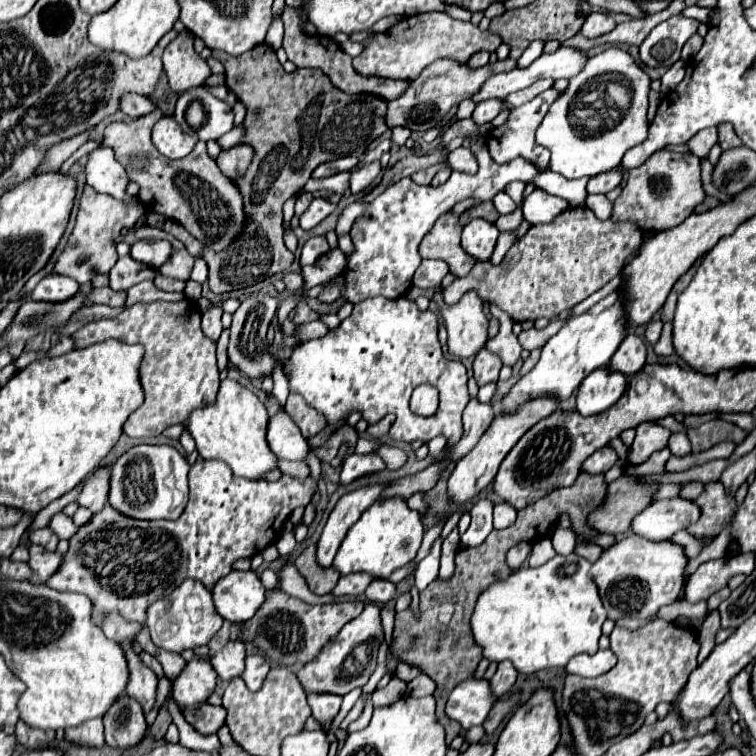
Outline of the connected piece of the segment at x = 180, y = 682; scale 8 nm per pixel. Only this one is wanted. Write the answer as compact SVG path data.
M195 657L183 669L183 673L173 683L173 699L179 707L201 705L215 691L217 673L207 659Z

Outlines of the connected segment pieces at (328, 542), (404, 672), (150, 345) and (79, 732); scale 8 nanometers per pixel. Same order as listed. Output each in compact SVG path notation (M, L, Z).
M373 483L373 485L365 485L361 489L355 489L347 495L343 495L335 509L331 511L327 525L321 533L321 539L317 543L317 563L321 567L329 567L333 563L333 557L341 545L341 541L345 539L347 531L351 529L351 525L361 517L361 513L375 503L381 493L387 489L389 485L381 485L381 483Z
M402 662L397 664L396 671L393 676L399 677L399 679L403 679L403 681L409 683L421 673L422 672L418 667L413 667L407 663Z
M185 299L179 303L155 301L155 303L137 303L127 307L115 319L97 319L79 329L75 335L75 347L87 347L93 343L101 343L105 339L119 339L125 343L139 343L145 347L145 359L141 363L141 385L145 389L145 403L129 417L125 423L125 433L129 437L151 437L161 435L169 425L183 423L195 409L213 405L219 391L219 369L215 357L215 343L209 341L201 331L201 313L195 301Z
M101 719L85 721L85 725L79 725L77 729L67 729L65 739L75 745L81 745L81 747L97 747L99 749L105 745L103 723L101 723Z

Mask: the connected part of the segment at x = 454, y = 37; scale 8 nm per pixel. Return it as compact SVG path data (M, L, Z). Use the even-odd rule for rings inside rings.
M421 13L415 17L405 17L401 23L393 25L385 33L377 33L367 41L365 51L353 59L353 67L361 75L379 75L391 79L415 79L421 69L437 59L453 59L467 63L467 59L477 51L495 51L501 45L501 37L489 31L481 31L471 21L459 21L447 13Z

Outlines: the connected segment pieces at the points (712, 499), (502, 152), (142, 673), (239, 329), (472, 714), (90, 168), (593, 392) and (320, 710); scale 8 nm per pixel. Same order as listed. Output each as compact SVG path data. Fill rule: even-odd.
M709 483L705 487L705 493L695 501L697 505L701 505L701 521L697 521L697 525L691 525L689 533L707 537L719 535L725 523L733 517L735 499L725 495L721 483Z
M547 89L543 91L539 97L535 97L533 101L521 105L521 107L515 107L511 109L511 115L507 119L507 123L503 123L501 127L493 129L487 137L487 145L489 145L489 153L491 157L497 161L497 163L505 163L505 161L511 161L515 157L525 157L529 161L533 161L535 165L541 165L541 167L547 167L549 165L549 149L541 147L537 141L535 141L535 131L541 123L541 119L545 117L549 105L555 101L559 91L555 89Z
M125 639L125 643L121 643L125 657L129 661L129 685L127 685L127 693L129 697L137 699L139 705L143 707L145 713L149 713L155 707L155 697L157 697L157 683L159 677L141 663L141 659L137 657L137 653L131 649L131 639Z
M255 293L247 297L239 309L233 313L233 323L231 323L231 341L229 341L229 361L239 367L243 373L249 377L257 377L263 373L269 373L273 367L273 355L265 343L267 327L271 323L271 315L275 315L277 309L277 299L265 293Z
M467 679L453 689L445 711L451 719L459 721L463 729L471 729L483 725L493 705L495 697L491 683L487 679Z
M101 145L89 153L85 175L87 183L93 185L93 189L97 189L99 193L109 193L117 199L123 199L129 179L121 163L115 161L111 147Z
M609 367L595 369L579 385L576 411L585 416L595 415L597 411L605 411L621 399L625 389L627 389L625 375L611 371Z
M309 693L307 701L313 711L313 717L317 721L329 721L329 725L341 707L341 697L335 693Z

